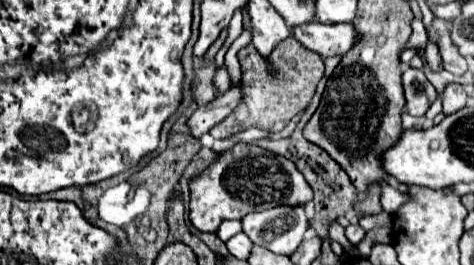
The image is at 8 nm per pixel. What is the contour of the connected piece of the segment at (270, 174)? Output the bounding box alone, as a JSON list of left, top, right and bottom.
[190,144,312,232]

